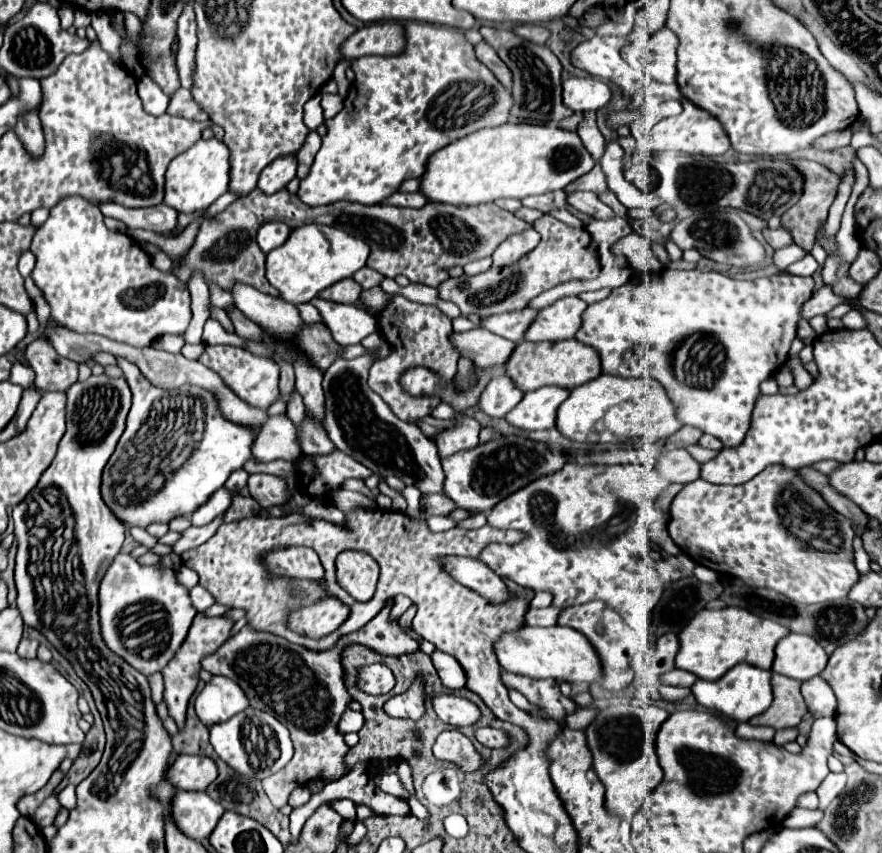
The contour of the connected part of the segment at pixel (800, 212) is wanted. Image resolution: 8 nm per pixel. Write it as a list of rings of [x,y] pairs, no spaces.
[[[797,159],[793,161],[801,167],[801,173],[805,175],[805,191],[803,191],[803,197],[797,201],[797,205],[793,205],[783,217],[781,217],[781,223],[785,227],[789,227],[789,231],[793,231],[793,241],[797,245],[801,245],[803,249],[811,251],[813,243],[815,243],[815,233],[819,229],[819,225],[827,219],[827,211],[837,195],[837,187],[841,183],[841,175],[833,173],[831,169],[827,169],[825,165],[821,163],[815,163],[815,161],[805,161],[805,159]]]

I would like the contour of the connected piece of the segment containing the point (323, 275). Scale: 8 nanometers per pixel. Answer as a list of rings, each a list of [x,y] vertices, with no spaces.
[[[307,224],[293,229],[281,247],[267,253],[267,281],[281,293],[285,301],[295,305],[309,303],[323,289],[359,271],[367,257],[369,245],[361,243],[361,239],[355,239],[337,227]]]

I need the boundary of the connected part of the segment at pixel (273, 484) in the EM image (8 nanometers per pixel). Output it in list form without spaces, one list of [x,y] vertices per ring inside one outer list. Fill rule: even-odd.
[[[257,473],[249,477],[249,493],[259,501],[259,505],[271,507],[271,505],[283,505],[289,501],[289,493],[285,489],[285,481],[275,475]]]

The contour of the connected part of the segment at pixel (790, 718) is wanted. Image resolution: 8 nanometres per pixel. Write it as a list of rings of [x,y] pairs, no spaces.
[[[773,671],[771,685],[773,685],[773,703],[769,711],[763,711],[761,715],[753,717],[749,723],[769,725],[775,729],[797,727],[803,721],[803,715],[807,713],[807,705],[801,695],[801,681],[789,679]]]

